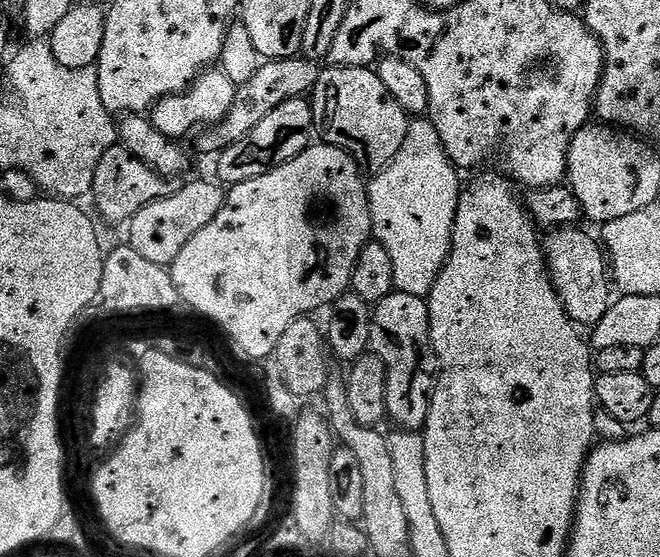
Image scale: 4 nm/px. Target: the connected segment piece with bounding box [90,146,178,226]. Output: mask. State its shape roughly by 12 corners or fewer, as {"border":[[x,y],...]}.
{"border":[[117,146],[94,170],[90,200],[124,226],[174,194],[163,176]]}

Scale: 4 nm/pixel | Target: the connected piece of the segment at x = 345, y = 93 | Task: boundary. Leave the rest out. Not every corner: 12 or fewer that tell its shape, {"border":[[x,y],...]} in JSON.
{"border":[[371,67],[323,69],[319,139],[375,174],[410,123]]}

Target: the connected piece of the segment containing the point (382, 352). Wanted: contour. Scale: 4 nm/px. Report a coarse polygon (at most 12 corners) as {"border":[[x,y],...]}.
{"border":[[393,290],[371,309],[387,419],[423,429],[440,375],[428,302]]}

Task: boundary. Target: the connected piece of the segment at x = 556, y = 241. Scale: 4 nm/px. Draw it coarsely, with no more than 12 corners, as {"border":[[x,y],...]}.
{"border":[[558,227],[542,247],[566,314],[602,322],[613,302],[601,241]]}

